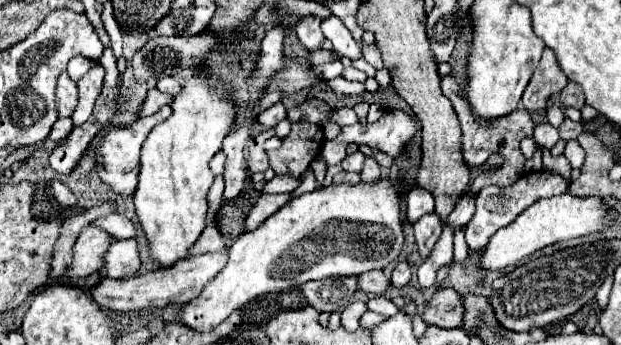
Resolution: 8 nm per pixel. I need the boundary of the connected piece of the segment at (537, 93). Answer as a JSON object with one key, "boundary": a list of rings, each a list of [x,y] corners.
{"boundary":[[[545,47],[541,61],[539,61],[521,101],[527,111],[545,109],[549,97],[559,93],[565,85],[567,85],[567,77],[563,75],[555,53],[549,47]]]}

